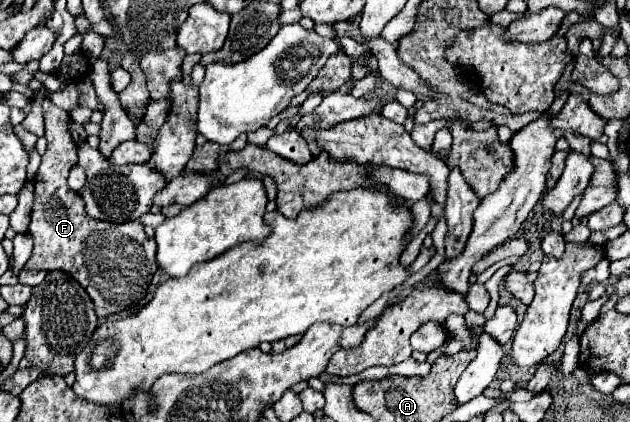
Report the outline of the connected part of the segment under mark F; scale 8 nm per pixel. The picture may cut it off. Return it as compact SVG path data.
M46 86L34 92L34 96L44 96L44 124L48 150L42 158L42 168L38 170L32 220L28 234L34 240L34 250L26 262L26 270L64 270L72 274L88 292L96 306L98 318L104 318L114 312L124 312L140 304L146 294L146 288L156 272L156 242L148 238L144 226L136 222L112 224L92 220L84 212L84 200L78 192L72 192L66 184L70 168L76 164L76 142L70 134L70 114L62 108L56 108L50 102L50 92Z

